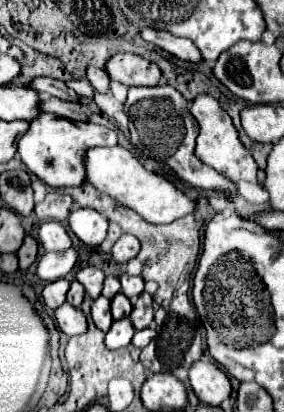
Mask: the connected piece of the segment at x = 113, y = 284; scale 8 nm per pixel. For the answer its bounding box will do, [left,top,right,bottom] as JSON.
[102,276,120,298]

